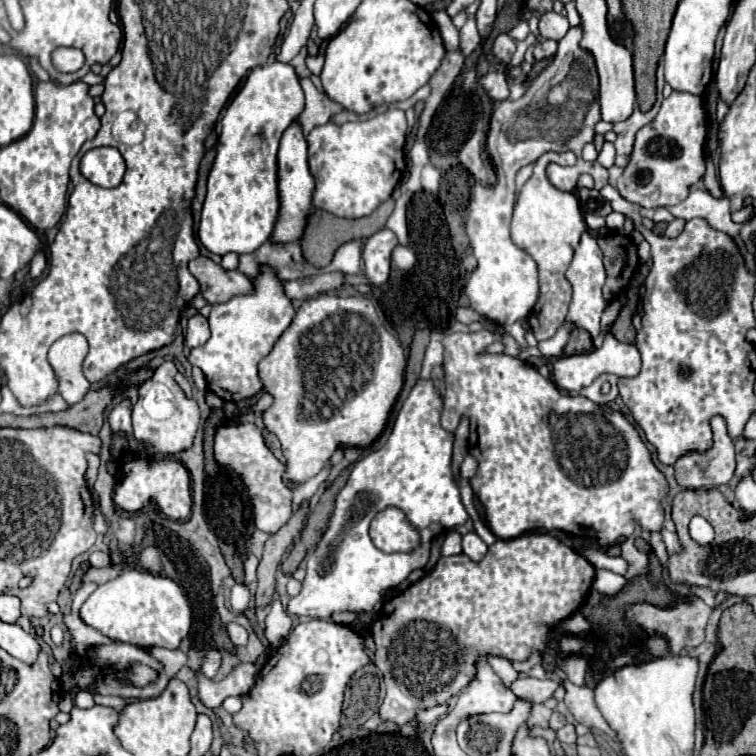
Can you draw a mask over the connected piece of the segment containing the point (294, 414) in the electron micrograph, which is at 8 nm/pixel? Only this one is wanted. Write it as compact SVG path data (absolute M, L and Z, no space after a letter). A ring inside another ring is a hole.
M320 294L304 300L288 330L278 338L272 352L258 364L258 376L264 392L274 398L272 406L262 412L266 430L278 436L286 456L286 484L300 486L316 476L338 448L366 448L385 429L392 406L402 390L406 358L400 342L388 334L372 302L364 296L340 298ZM346 316L352 316L352 328L344 328Z

